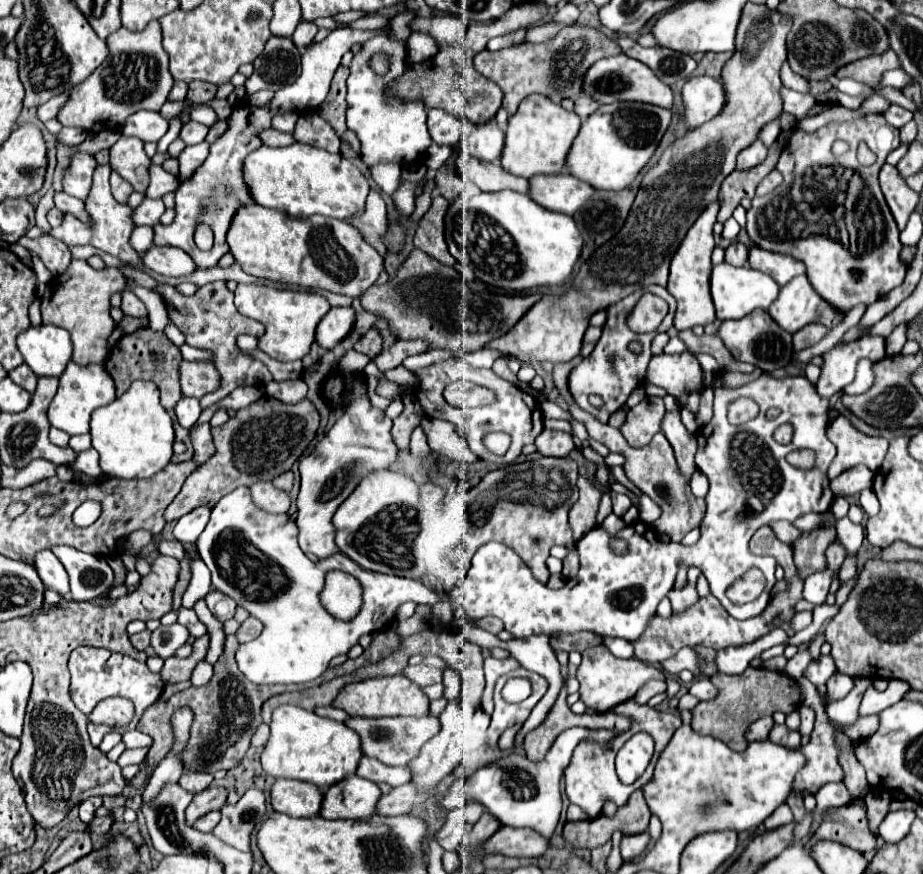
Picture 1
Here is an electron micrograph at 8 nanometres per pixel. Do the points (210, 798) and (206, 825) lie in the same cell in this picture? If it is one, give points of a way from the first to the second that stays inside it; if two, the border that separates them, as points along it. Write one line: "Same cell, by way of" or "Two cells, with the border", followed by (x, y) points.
Two cells, with the border (193, 825), (194, 822), (196, 822), (196, 820), (198, 820), (198, 818), (201, 818), (204, 814), (213, 811), (220, 811)

